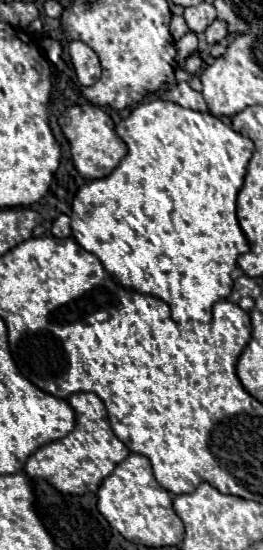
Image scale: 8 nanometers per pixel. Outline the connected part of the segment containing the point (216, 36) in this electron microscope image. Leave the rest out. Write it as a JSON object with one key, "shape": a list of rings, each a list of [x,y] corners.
{"shape":[[[218,18],[208,26],[206,30],[206,42],[208,44],[216,44],[222,42],[228,36],[228,26],[224,26],[224,22],[220,22]]]}

